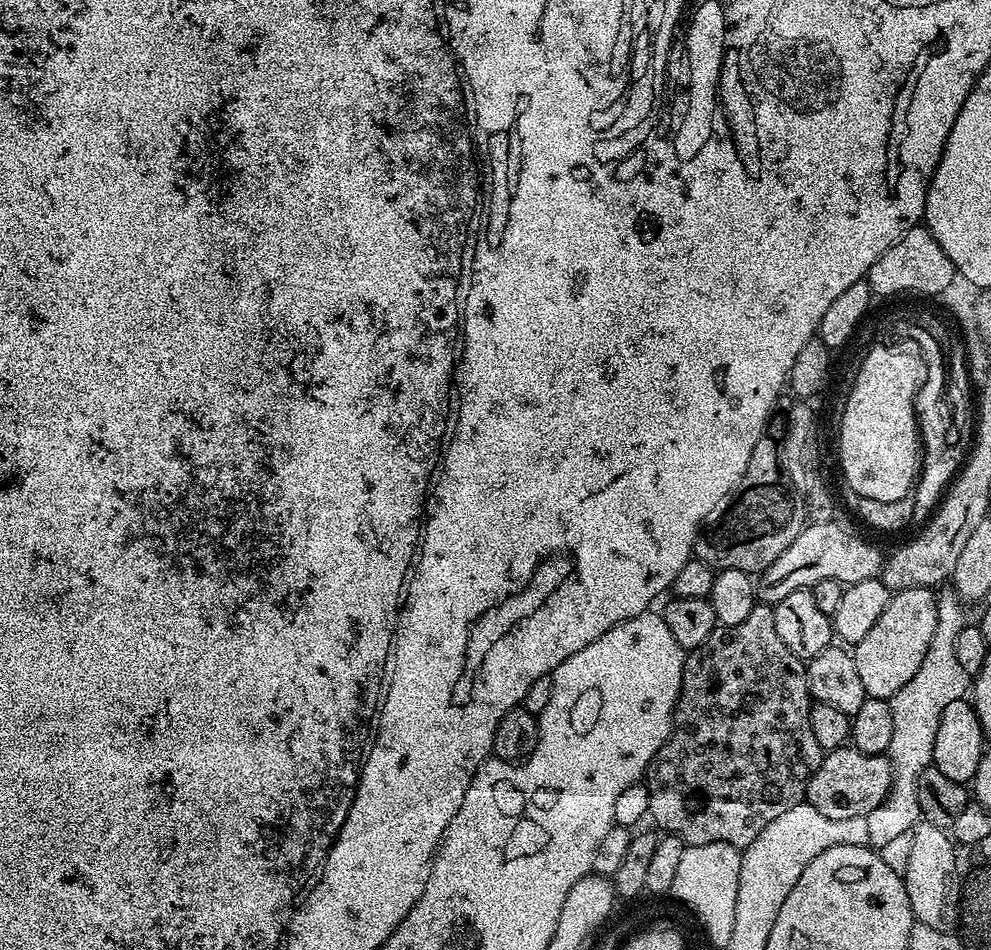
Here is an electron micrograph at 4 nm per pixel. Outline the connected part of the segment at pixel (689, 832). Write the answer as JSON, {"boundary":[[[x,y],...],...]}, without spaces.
{"boundary":[[[757,602],[754,610],[744,621],[738,622],[738,626],[729,628],[718,626],[702,642],[702,646],[691,649],[684,657],[684,673],[682,674],[682,686],[680,687],[680,696],[676,700],[676,711],[672,714],[672,734],[668,741],[658,750],[658,754],[648,765],[646,773],[646,783],[648,793],[650,794],[650,806],[648,807],[648,816],[657,824],[657,829],[663,830],[669,836],[676,836],[683,840],[685,845],[698,848],[707,848],[709,846],[727,846],[737,850],[743,850],[774,822],[774,818],[779,818],[781,814],[786,814],[790,806],[801,803],[805,799],[808,783],[818,770],[818,766],[825,758],[825,751],[818,746],[814,738],[814,733],[810,730],[810,710],[813,706],[813,698],[808,692],[806,683],[806,664],[799,660],[782,642],[778,635],[778,630],[774,627],[773,605]]]}

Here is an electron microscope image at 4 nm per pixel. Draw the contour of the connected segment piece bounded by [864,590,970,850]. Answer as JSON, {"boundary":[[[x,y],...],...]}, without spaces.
{"boundary":[[[945,590],[944,593],[941,591],[937,595],[936,609],[938,618],[934,626],[934,638],[930,638],[930,650],[926,650],[926,658],[922,658],[922,666],[918,666],[918,674],[914,674],[914,678],[910,678],[910,682],[906,682],[906,686],[902,686],[902,690],[898,690],[898,694],[894,694],[890,701],[894,714],[894,735],[890,737],[890,746],[886,755],[888,761],[892,763],[892,789],[889,790],[882,806],[870,810],[870,814],[864,817],[869,834],[868,844],[876,850],[887,846],[892,839],[898,838],[898,834],[912,832],[916,825],[921,823],[922,817],[918,806],[918,774],[922,774],[922,770],[926,770],[932,764],[934,737],[938,734],[938,722],[942,722],[942,710],[946,710],[950,702],[965,699],[970,688],[970,677],[966,674],[966,670],[962,670],[954,654],[954,642],[966,627],[966,620],[964,620],[966,605],[963,600],[958,599],[955,592]]]}

